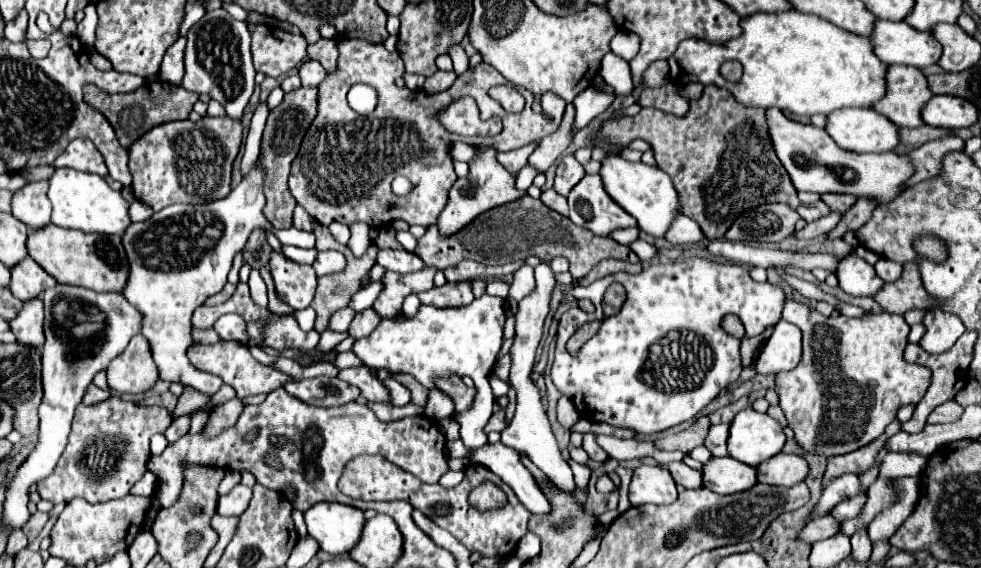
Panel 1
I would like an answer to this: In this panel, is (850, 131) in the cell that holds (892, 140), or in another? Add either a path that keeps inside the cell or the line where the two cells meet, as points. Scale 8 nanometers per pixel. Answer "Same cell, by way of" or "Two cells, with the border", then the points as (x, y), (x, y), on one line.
Same cell, by way of (873, 126)

